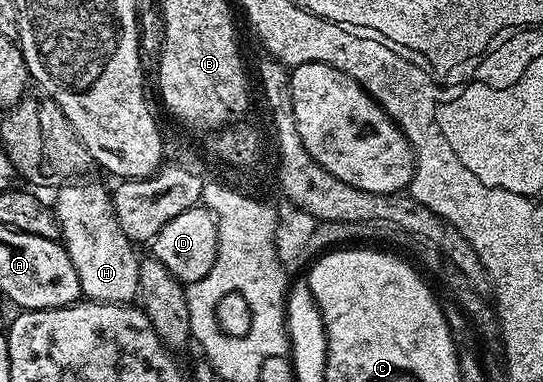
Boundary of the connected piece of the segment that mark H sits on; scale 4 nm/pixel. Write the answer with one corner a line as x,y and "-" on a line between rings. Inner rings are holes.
72,180
56,192
60,193
53,200
53,212
61,244
66,247
69,259
73,259
86,300
132,304
139,296
140,254
135,254
136,246
117,223
109,189
99,181
87,180

